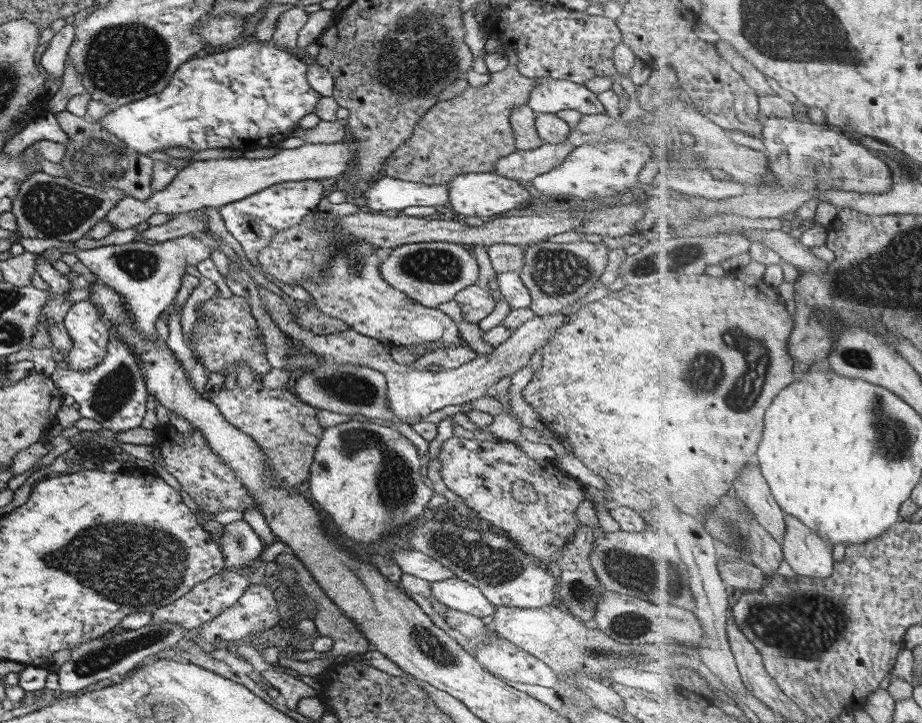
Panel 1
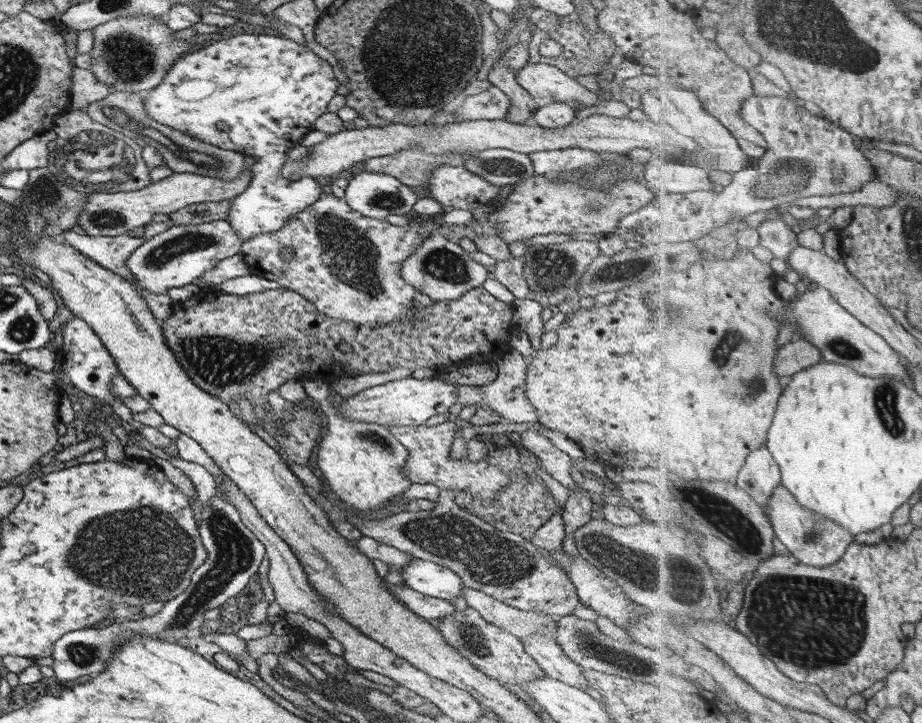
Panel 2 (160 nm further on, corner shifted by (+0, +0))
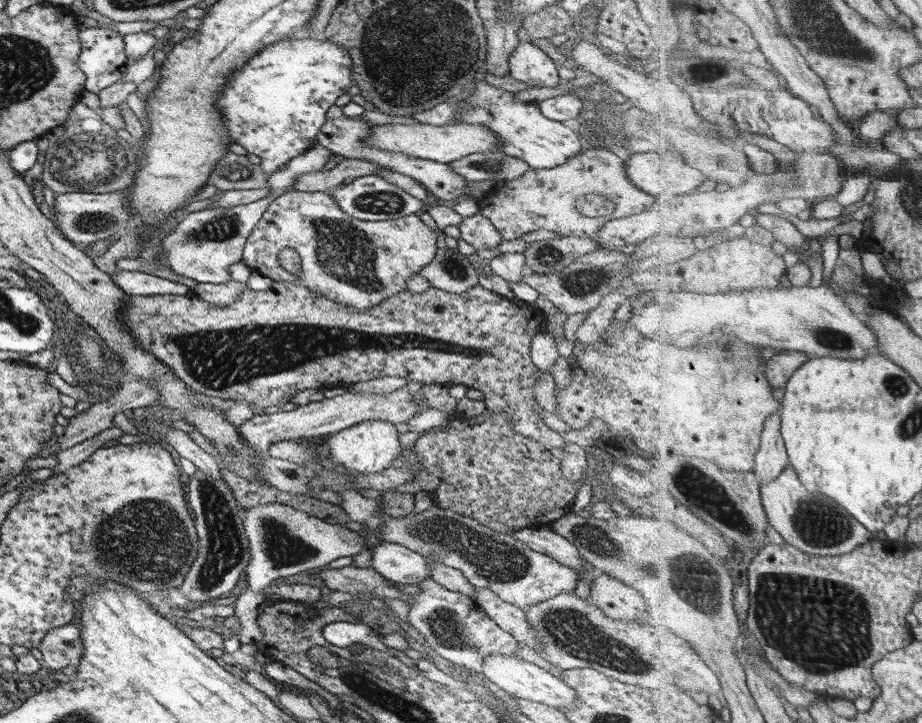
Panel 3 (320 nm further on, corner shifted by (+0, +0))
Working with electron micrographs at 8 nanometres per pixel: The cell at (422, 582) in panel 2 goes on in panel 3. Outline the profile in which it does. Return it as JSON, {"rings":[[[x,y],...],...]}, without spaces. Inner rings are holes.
{"rings":[[[378,538],[370,548],[370,567],[383,578],[402,584],[418,586],[421,581],[430,578],[428,564],[419,553],[403,545],[387,542]]]}

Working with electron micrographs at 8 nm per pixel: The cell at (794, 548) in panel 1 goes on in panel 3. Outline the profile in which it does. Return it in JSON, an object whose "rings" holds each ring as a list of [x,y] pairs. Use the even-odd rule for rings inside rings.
{"rings":[[[793,465],[785,467],[777,478],[763,484],[760,493],[773,528],[785,541],[810,555],[849,554],[872,538],[872,532],[845,508],[841,508],[836,500],[805,487]]]}

